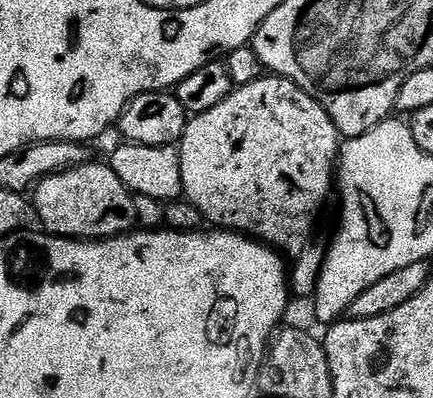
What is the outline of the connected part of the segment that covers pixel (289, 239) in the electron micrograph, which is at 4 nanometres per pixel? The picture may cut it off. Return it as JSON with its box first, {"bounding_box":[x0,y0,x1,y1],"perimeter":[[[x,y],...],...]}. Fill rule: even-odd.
{"bounding_box":[178,75,342,298],"perimeter":[[[265,75],[258,79],[258,83],[250,83],[233,88],[232,93],[218,107],[210,107],[210,111],[195,114],[189,120],[186,131],[179,139],[178,148],[180,150],[180,166],[182,167],[182,183],[184,184],[184,197],[192,203],[201,213],[205,222],[213,221],[213,226],[224,231],[239,231],[245,237],[253,238],[264,242],[265,245],[279,251],[290,262],[290,289],[293,294],[300,297],[311,298],[315,294],[320,282],[320,272],[324,266],[325,246],[316,245],[312,238],[312,232],[316,229],[316,224],[320,221],[320,216],[324,213],[324,204],[328,201],[328,196],[334,193],[334,178],[338,173],[338,158],[342,138],[340,132],[334,127],[330,115],[317,103],[302,87],[295,85],[288,77],[278,77],[275,75]]]}

